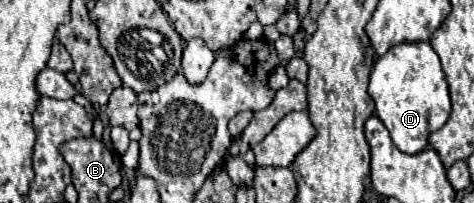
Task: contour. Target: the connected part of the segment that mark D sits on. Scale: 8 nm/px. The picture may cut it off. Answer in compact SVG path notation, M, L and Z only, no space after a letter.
M428 41L400 43L382 55L372 67L368 93L376 103L376 117L390 131L392 143L408 155L424 151L428 135L438 131L452 111L440 59Z

